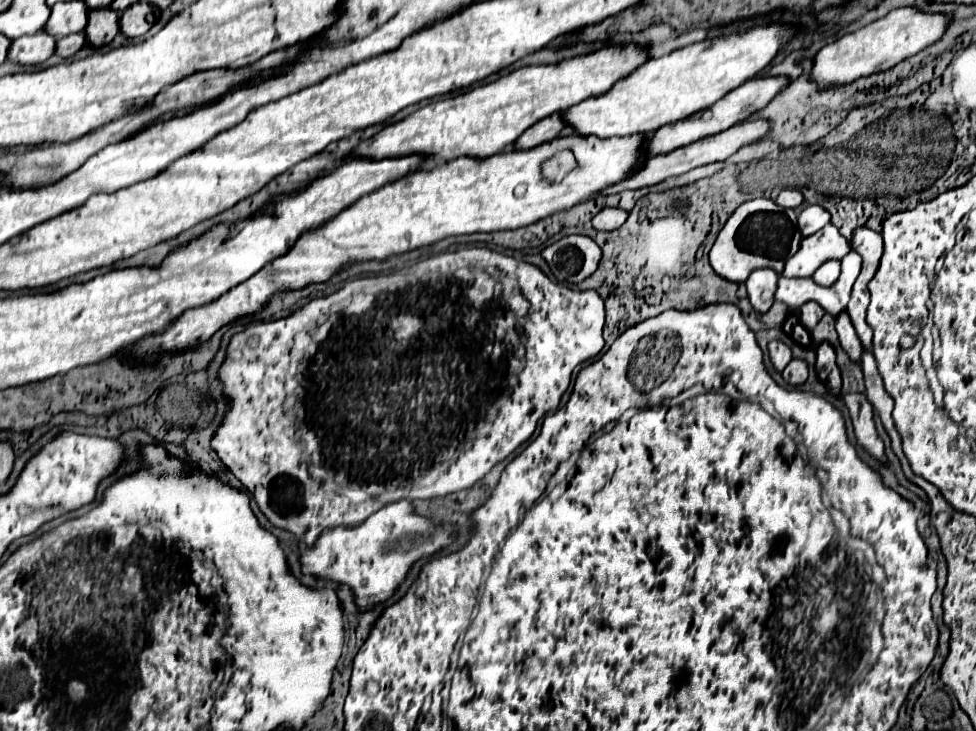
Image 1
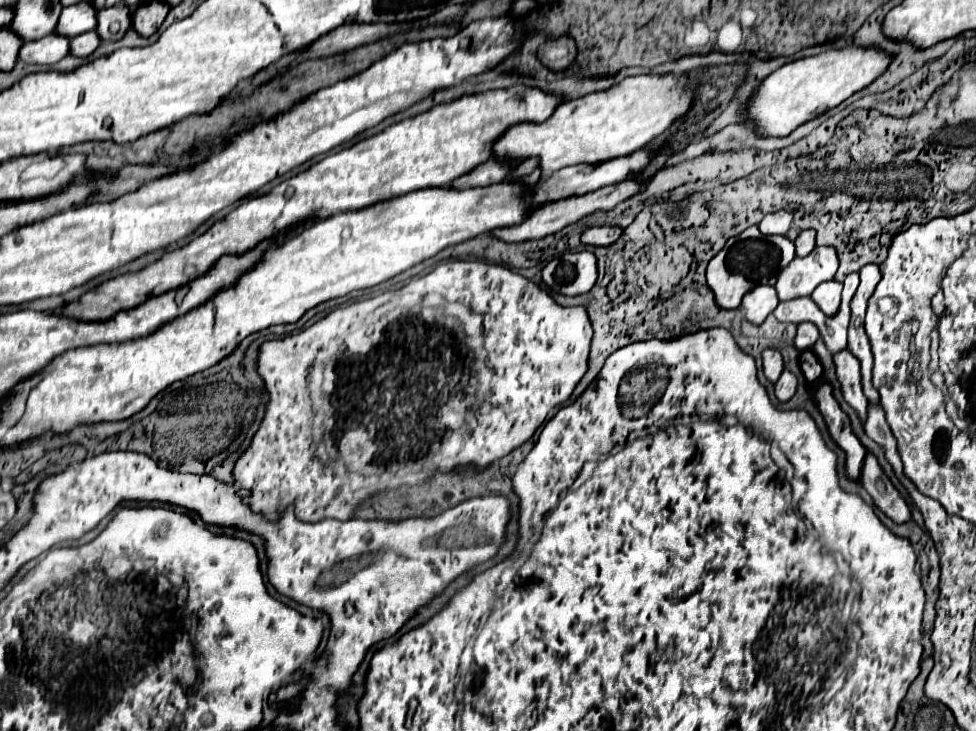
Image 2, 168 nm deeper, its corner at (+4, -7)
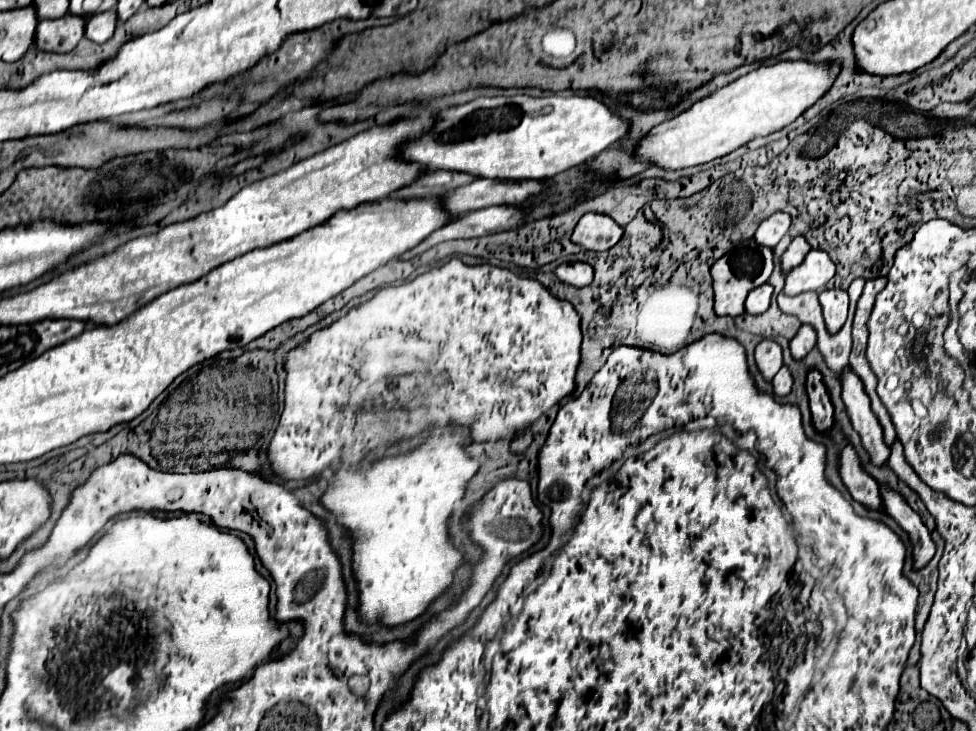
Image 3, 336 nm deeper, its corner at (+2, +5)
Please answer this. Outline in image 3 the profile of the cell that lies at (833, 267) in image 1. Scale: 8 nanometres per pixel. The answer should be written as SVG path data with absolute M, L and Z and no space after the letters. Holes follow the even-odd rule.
M825 290L819 292L819 302L825 316L825 326L829 334L837 334L847 320L849 298L845 290Z

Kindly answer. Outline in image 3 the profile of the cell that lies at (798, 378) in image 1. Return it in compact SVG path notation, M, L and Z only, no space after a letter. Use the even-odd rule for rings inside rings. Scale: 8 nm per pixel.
M783 366L783 368L775 374L775 378L771 380L771 384L773 384L773 392L775 392L777 396L787 396L787 394L791 392L793 378L791 378L787 366Z

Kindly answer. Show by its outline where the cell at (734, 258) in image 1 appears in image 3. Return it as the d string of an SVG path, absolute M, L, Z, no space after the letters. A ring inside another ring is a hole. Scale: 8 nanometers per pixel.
M753 240L735 246L723 258L719 258L711 268L713 290L715 290L715 314L731 316L731 318L745 314L743 304L745 304L747 294L753 288L765 284L769 280L771 272L773 272L773 250L771 248L761 248Z

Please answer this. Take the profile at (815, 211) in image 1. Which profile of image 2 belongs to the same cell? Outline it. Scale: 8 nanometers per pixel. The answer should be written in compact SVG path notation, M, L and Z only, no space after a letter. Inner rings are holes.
M801 230L801 234L795 240L797 256L807 256L815 248L815 230Z

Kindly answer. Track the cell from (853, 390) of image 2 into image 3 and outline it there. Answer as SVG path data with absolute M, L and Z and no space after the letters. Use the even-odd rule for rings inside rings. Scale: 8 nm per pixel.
M851 368L845 370L843 374L843 402L849 414L849 420L853 428L861 436L863 448L871 456L871 464L875 466L887 466L889 460L889 446L883 442L883 432L877 416L871 412L869 396L863 390L861 380L851 372Z

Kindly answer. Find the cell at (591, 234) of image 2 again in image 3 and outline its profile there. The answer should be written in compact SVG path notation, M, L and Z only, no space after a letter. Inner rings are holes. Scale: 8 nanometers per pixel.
M585 214L571 236L573 244L579 244L583 250L605 252L613 248L623 236L623 228L605 214Z

